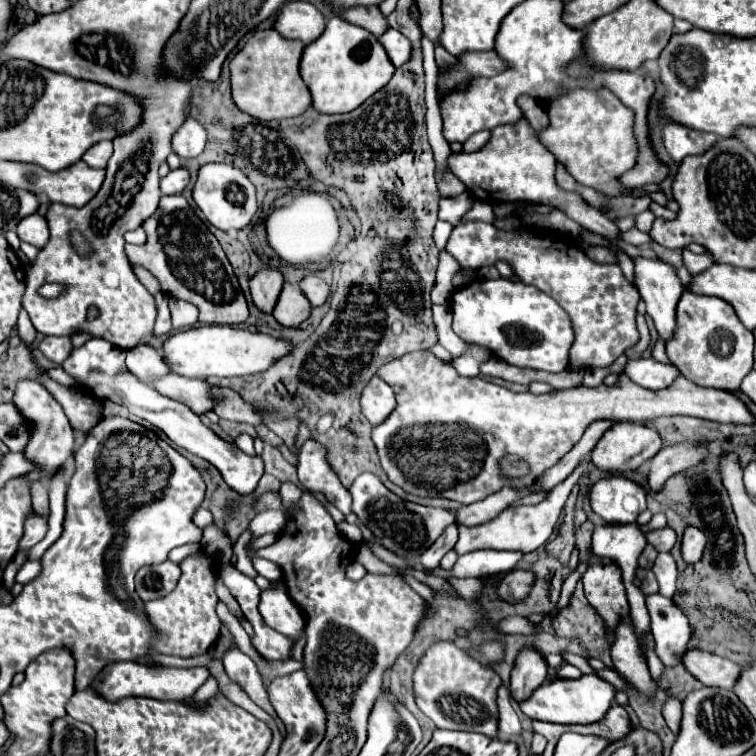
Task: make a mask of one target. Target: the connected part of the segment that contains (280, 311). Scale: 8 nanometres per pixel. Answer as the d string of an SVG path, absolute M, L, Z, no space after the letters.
M285 283L279 301L273 309L273 317L283 327L299 327L311 313L311 303L299 291L299 287Z

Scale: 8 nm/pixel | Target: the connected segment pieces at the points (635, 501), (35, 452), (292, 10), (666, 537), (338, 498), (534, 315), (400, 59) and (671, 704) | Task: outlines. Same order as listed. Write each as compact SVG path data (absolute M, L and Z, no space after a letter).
M607 477L593 485L589 501L591 501L593 513L607 523L635 523L637 515L645 511L645 495L647 491L643 487L639 487L637 483L625 477Z
M21 379L15 387L13 403L21 407L21 413L33 423L33 435L25 455L45 467L45 475L51 475L57 467L61 467L73 455L73 429L69 425L67 415L63 413L61 405L51 397L51 393L33 379Z
M291 1L279 11L273 27L283 37L299 39L309 45L325 31L325 17L315 5L307 1Z
M666 526L661 529L653 530L645 535L648 543L652 544L658 553L670 552L671 547L675 545L675 531L671 527Z
M305 441L299 455L299 481L309 491L321 491L345 515L351 513L351 495L341 485L337 473L327 461L327 447L319 441Z
M475 279L451 297L453 331L467 343L487 347L509 365L559 373L569 367L573 329L567 313L537 287L509 279Z
M387 29L385 35L379 35L377 39L385 47L385 51L387 51L387 55L389 55L389 59L391 59L391 63L395 67L401 67L409 59L409 55L411 55L411 43L399 31Z
M667 699L665 705L663 705L663 717L665 717L669 729L677 735L679 733L679 723L681 723L681 701Z

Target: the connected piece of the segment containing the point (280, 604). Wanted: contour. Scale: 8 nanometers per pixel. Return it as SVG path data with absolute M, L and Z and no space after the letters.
M273 587L261 593L259 615L271 629L283 633L291 641L299 641L299 637L305 633L303 615L301 611L297 611L285 587Z

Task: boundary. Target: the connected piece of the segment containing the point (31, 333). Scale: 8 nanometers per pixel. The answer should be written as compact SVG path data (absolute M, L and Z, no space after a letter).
M21 311L21 313L19 313L17 330L19 337L21 337L21 341L23 341L23 343L27 345L27 349L31 351L31 345L33 345L33 341L35 341L37 331L35 331L35 327L31 325L31 319L27 317L27 313L25 313L25 311Z

